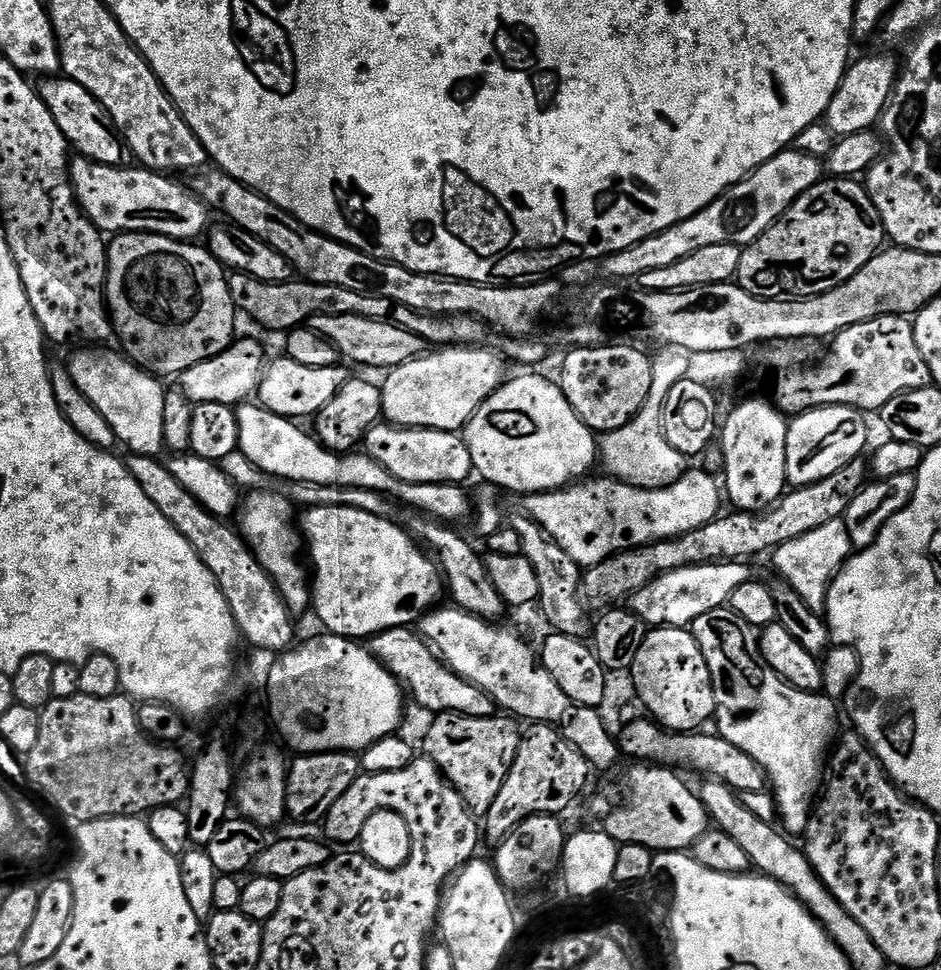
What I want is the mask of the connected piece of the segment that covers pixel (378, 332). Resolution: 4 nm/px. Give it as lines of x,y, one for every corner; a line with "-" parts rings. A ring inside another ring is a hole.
354,314
316,316
310,322
310,327
324,340
329,340
337,353
343,359
345,356
349,360
349,365
361,364
364,368
391,370
416,359
417,356
425,355
426,352
424,340
418,338
418,334
410,334
410,330
393,324
391,320
375,320

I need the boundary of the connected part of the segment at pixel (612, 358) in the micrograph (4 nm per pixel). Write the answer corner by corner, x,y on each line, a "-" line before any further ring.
605,342
590,348
575,347
567,355
564,365
560,368
558,383
564,392
564,397
578,414
578,418
587,428
592,429
593,433
603,434
618,430
631,422
644,409
644,404
648,401
648,395
652,389
654,360
653,357
648,357
642,349
635,348
632,344

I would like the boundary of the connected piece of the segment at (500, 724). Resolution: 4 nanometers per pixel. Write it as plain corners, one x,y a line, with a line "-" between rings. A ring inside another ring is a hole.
441,712
431,720
432,725
424,736
423,755
433,760
440,773
462,794
473,816
487,816
490,806
494,806
494,798
498,798
498,790
502,790
502,782
506,782
506,774
510,774
518,758
521,725
508,714
478,718
461,712

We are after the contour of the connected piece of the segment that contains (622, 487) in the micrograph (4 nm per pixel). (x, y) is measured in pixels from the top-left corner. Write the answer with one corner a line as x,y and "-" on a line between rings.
689,470
668,488
635,488
633,484
623,484
621,480
592,479
585,478
566,488
555,488
553,492
529,495
523,508
527,515
544,527
545,534
554,542
558,542
558,546
562,546
562,550
566,550
566,554
570,554
570,558
574,558
574,562
578,562
584,570
619,552
640,548
644,544
654,544
657,540
670,540
674,536
704,528
722,512
721,481
717,477
715,480
708,472

